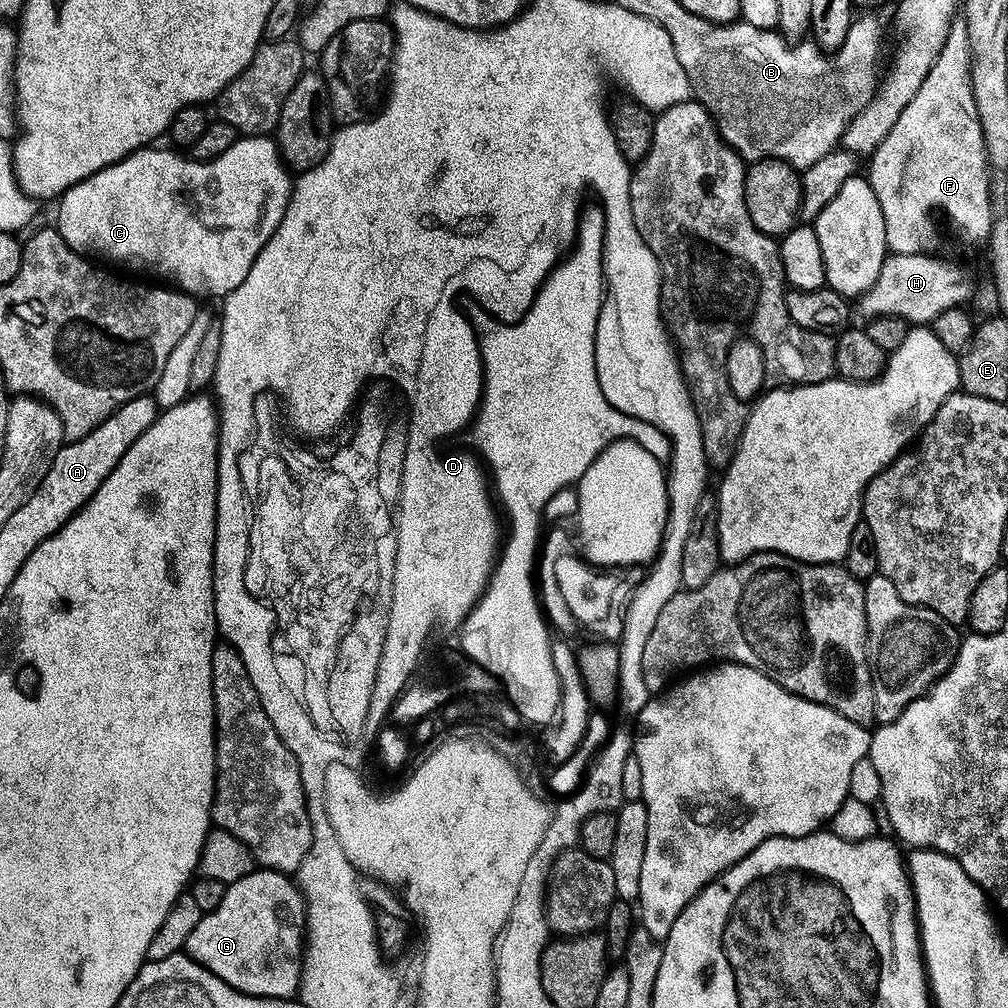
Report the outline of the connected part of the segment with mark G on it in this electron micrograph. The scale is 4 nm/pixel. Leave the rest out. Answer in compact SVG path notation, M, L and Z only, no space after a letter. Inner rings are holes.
M260 868L227 885L223 892L224 897L217 902L216 909L205 911L198 926L186 938L183 951L191 960L210 970L210 974L234 986L234 990L251 996L264 996L267 1000L295 997L300 990L302 941L306 936L306 901L297 881L291 875Z

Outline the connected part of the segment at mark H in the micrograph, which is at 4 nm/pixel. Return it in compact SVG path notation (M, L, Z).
M889 254L878 274L876 284L859 297L864 318L901 316L912 326L928 326L951 308L967 305L972 296L972 276L956 264L943 264L936 254Z

